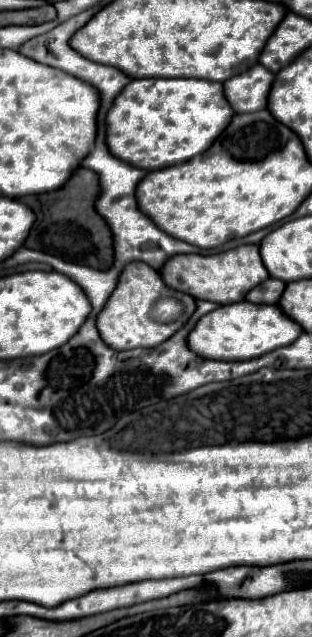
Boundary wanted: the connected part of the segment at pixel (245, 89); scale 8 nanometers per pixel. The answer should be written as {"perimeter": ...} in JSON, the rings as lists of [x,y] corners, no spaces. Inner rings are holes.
{"perimeter":[[[261,64],[249,68],[239,76],[233,76],[223,84],[227,100],[231,100],[231,108],[235,108],[235,112],[257,112],[259,108],[267,108],[273,80],[273,72]]]}

